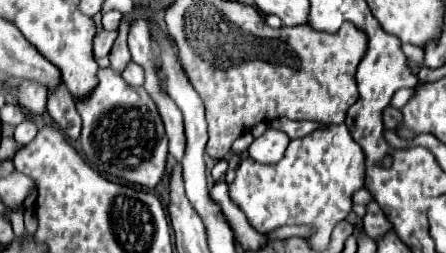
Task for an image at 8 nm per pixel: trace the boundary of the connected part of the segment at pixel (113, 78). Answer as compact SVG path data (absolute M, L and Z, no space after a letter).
M99 68L97 86L85 98L77 98L75 106L83 120L81 148L87 160L101 172L143 184L149 190L159 184L165 174L167 136L155 102L143 88L129 86L113 68Z

